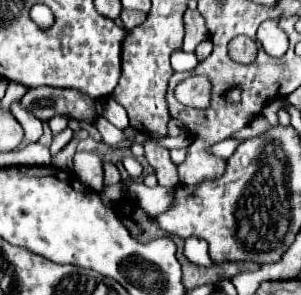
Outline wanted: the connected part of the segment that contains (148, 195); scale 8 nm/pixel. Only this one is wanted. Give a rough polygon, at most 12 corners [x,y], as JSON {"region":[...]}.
{"region":[[145,183],[123,185],[137,193],[137,203],[149,217],[171,205],[173,189]]}

